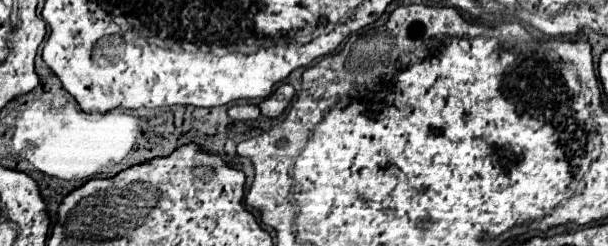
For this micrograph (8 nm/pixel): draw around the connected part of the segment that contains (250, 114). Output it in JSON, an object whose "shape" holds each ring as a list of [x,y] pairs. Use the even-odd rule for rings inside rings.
{"shape":[[[235,104],[229,108],[229,116],[233,120],[255,120],[259,114],[261,112],[255,104]]]}

